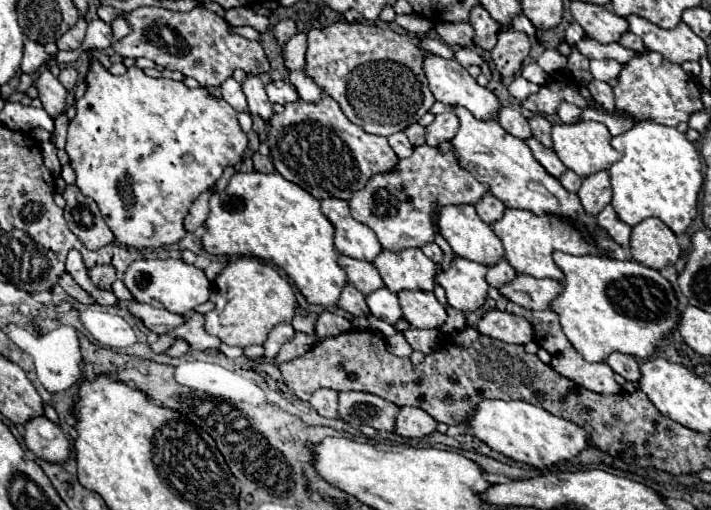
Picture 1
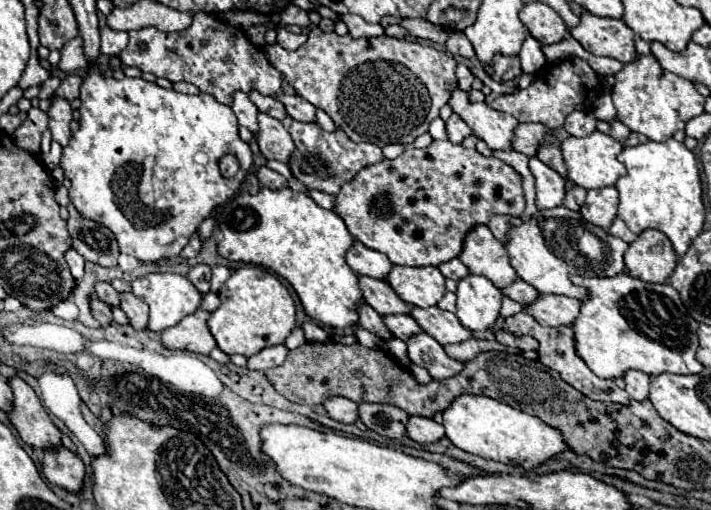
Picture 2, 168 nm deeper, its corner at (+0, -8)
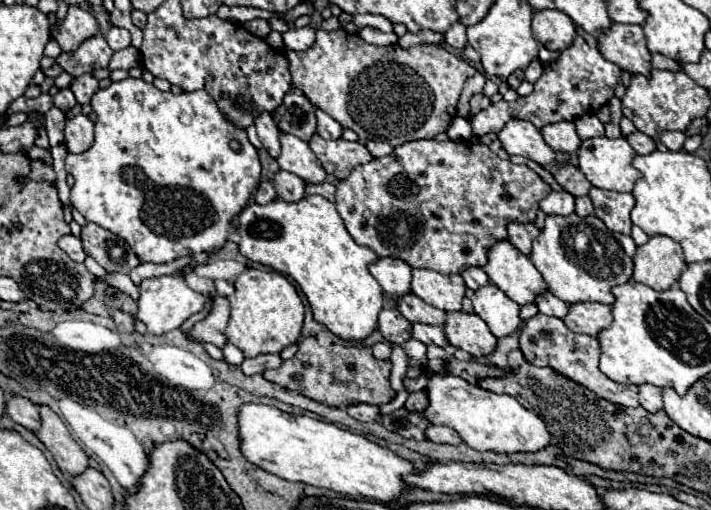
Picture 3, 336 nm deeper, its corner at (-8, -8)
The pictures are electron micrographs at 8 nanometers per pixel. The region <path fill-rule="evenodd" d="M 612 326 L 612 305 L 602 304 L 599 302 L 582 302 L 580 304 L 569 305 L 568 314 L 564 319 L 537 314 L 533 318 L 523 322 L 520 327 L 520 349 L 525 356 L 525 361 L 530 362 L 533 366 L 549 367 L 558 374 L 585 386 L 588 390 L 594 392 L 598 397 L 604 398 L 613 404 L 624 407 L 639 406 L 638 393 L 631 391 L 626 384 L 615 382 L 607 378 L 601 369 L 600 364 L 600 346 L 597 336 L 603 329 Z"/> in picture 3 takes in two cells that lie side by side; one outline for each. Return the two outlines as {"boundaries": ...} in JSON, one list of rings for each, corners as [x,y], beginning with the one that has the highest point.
{"boundaries":[[[[582,302],[569,305],[565,325],[576,334],[597,337],[603,329],[612,326],[612,305]]],[[[537,314],[523,322],[520,331],[520,349],[525,361],[533,366],[549,367],[558,374],[585,386],[598,397],[604,398],[613,404],[624,407],[639,406],[638,393],[631,391],[626,384],[615,382],[607,378],[601,369],[600,346],[597,337],[587,334],[576,334],[567,328],[564,319]]]]}

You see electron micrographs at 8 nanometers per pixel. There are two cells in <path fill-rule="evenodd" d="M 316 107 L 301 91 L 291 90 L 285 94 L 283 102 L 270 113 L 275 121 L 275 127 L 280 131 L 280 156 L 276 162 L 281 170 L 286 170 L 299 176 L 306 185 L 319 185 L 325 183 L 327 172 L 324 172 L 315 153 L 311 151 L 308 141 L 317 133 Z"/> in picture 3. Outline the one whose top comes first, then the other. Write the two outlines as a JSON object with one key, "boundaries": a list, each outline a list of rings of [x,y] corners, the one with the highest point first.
{"boundaries":[[[[291,90],[283,102],[270,113],[275,127],[308,142],[317,133],[316,107],[301,91]]],[[[280,131],[280,144],[280,156],[277,157],[276,162],[279,163],[281,170],[296,174],[306,185],[325,183],[328,174],[324,172],[323,166],[311,151],[308,142]]]]}

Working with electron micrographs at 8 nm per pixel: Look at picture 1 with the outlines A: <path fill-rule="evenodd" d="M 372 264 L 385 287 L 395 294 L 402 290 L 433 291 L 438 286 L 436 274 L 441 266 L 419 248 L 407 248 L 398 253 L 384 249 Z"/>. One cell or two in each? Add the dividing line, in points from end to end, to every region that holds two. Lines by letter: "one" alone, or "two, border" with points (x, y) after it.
A: one

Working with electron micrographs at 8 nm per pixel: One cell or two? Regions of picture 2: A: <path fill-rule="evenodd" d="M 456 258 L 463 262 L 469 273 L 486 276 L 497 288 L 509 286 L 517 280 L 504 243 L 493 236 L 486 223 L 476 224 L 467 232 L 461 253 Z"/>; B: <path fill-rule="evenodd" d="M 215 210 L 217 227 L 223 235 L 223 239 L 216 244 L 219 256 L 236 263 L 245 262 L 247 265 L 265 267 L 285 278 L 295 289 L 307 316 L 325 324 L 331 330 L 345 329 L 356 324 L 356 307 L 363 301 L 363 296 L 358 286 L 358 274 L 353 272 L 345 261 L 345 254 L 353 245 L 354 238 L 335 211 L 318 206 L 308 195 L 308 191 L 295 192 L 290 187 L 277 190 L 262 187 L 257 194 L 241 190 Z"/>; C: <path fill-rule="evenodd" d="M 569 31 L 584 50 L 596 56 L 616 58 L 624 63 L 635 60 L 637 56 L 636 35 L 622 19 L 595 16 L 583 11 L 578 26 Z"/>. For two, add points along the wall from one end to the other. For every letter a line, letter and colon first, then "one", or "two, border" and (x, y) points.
A: one
B: one
C: one

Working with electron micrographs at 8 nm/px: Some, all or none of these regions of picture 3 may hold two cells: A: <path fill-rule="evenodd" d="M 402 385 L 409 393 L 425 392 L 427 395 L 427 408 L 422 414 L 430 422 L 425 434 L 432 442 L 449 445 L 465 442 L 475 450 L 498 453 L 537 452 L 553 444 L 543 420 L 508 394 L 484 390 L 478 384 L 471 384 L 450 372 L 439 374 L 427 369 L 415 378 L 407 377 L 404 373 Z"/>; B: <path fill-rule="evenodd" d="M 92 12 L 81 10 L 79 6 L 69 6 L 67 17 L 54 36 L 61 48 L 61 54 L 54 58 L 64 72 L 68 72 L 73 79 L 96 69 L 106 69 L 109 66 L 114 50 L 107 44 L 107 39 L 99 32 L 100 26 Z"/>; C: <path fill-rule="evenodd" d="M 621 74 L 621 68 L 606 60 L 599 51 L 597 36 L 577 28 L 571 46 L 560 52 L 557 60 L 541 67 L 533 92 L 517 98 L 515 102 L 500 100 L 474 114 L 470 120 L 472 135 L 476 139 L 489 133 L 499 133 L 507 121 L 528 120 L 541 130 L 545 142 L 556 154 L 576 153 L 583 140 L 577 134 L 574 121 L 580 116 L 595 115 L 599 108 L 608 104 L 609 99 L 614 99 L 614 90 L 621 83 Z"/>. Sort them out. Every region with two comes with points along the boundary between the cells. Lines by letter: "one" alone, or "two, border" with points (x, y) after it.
A: two, border (430, 424), (447, 425), (463, 441)
B: two, border (98, 33), (85, 39), (73, 51), (61, 51)
C: two, border (573, 121), (561, 120), (555, 123), (547, 123), (539, 128)

